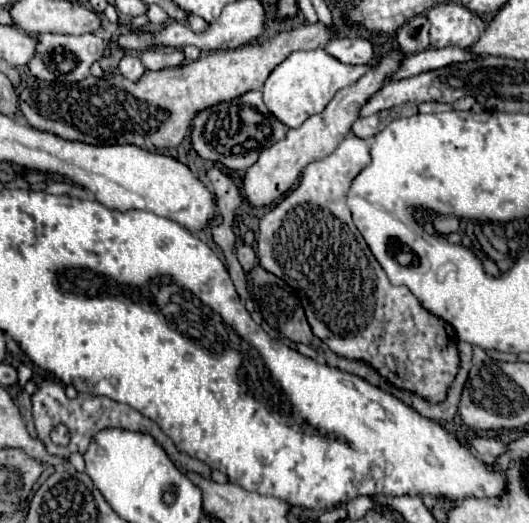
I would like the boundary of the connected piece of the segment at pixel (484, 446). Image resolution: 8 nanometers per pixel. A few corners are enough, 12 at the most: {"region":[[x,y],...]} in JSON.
{"region":[[475,438],[475,456],[485,462],[507,452],[507,444],[497,438]]}

